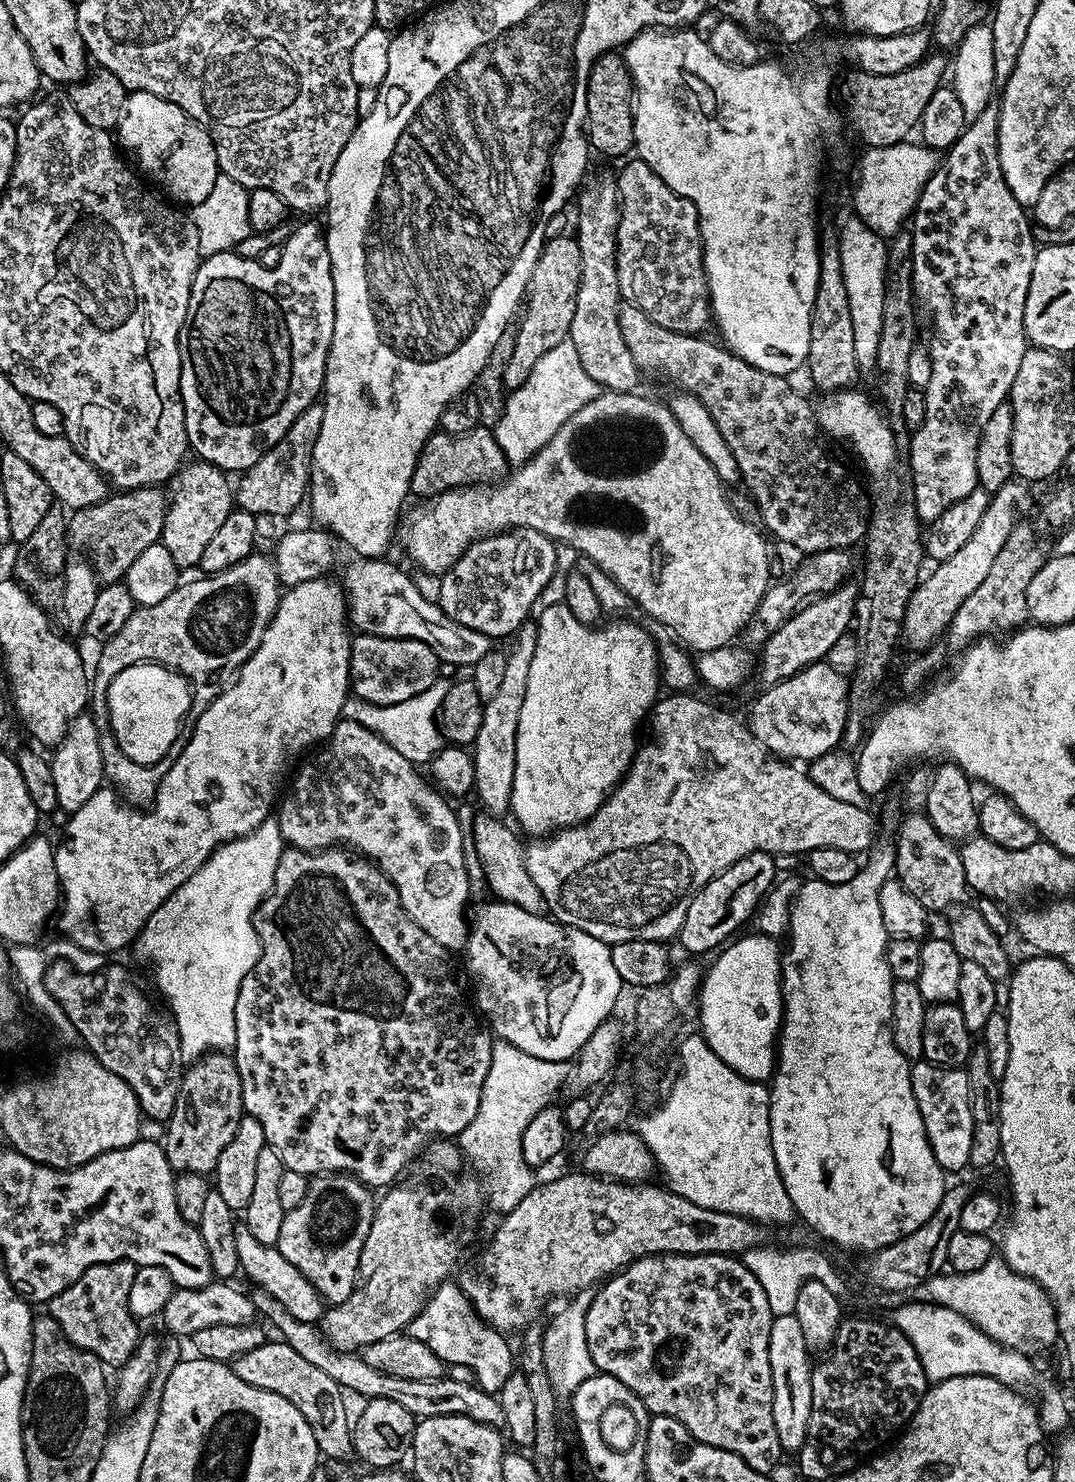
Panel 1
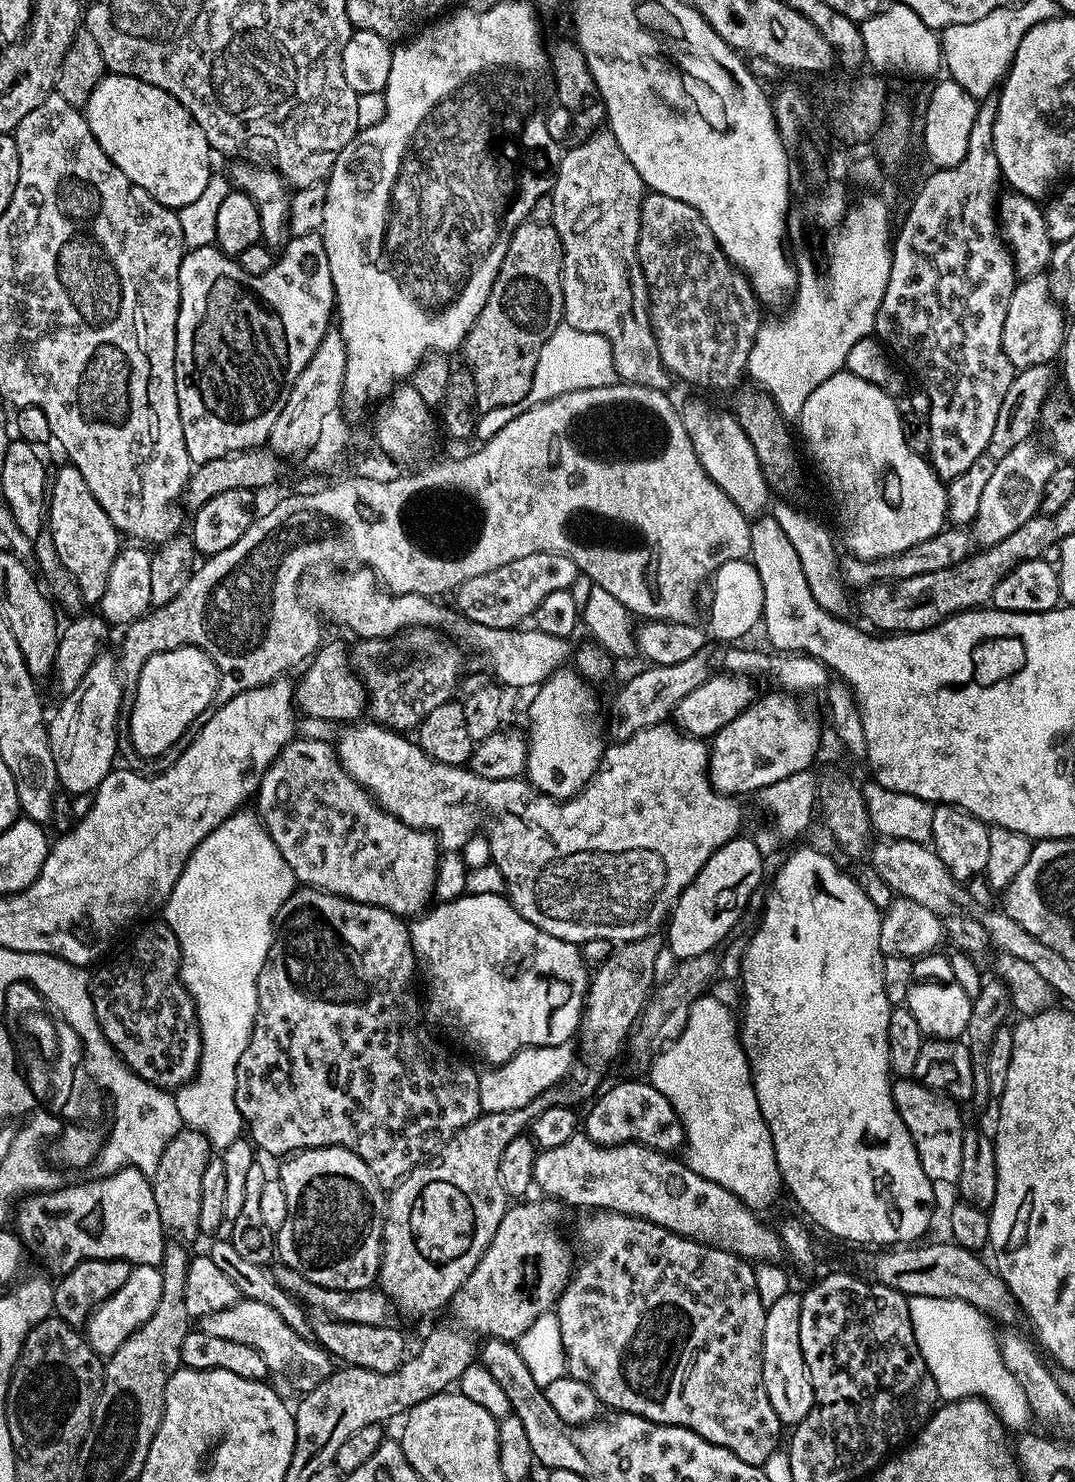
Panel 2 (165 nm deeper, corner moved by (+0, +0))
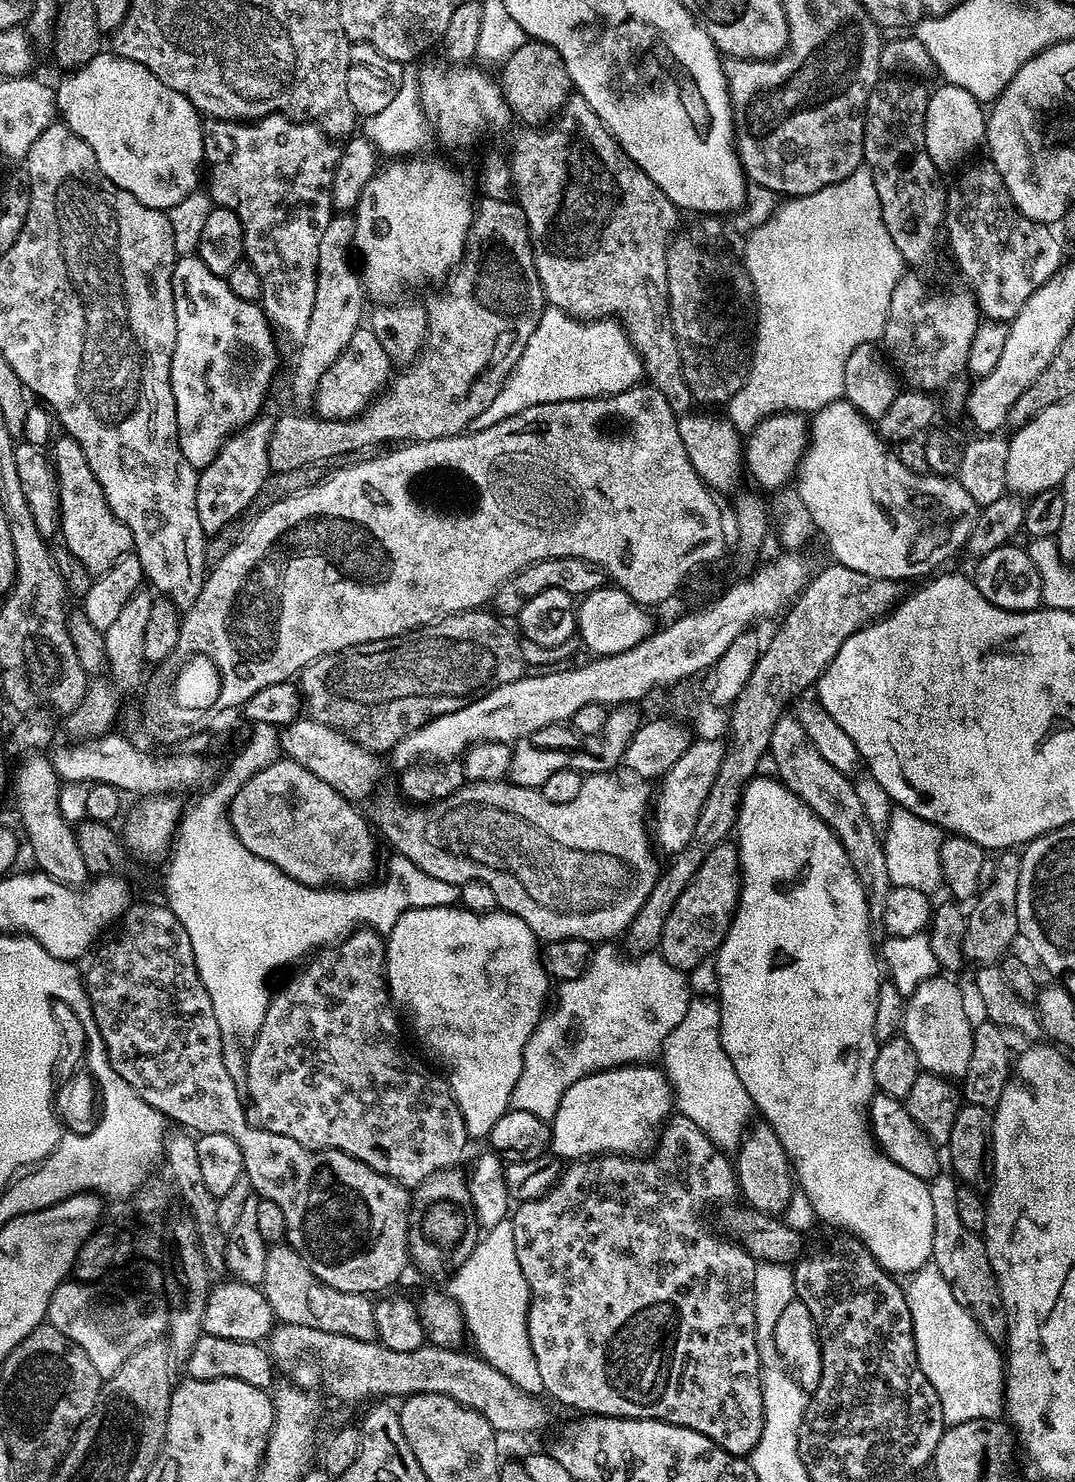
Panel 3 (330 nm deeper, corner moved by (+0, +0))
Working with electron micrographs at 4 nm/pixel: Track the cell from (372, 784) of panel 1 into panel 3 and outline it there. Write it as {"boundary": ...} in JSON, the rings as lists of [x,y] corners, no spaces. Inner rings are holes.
{"boundary":[[[282,758],[254,774],[234,794],[228,822],[250,854],[266,858],[290,878],[311,888],[359,888],[377,875],[377,837],[373,825],[371,828],[356,808],[353,801],[306,770],[304,764]]]}

